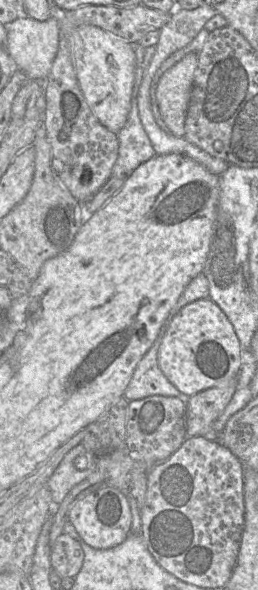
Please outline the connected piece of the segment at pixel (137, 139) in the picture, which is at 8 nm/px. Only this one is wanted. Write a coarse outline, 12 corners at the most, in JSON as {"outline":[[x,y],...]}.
{"outline":[[135,67],[131,109],[117,133],[111,177],[127,177],[156,155],[139,118],[137,94],[145,68]]}

